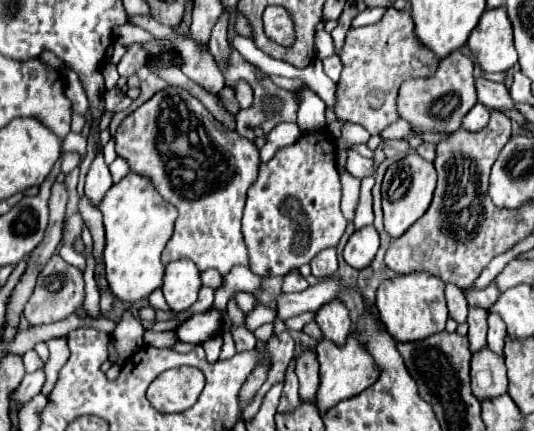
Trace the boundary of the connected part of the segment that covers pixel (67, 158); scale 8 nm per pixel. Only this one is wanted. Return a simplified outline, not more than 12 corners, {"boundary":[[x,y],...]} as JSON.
{"boundary":[[62,153],[61,172],[69,174],[81,162],[78,153]]}

